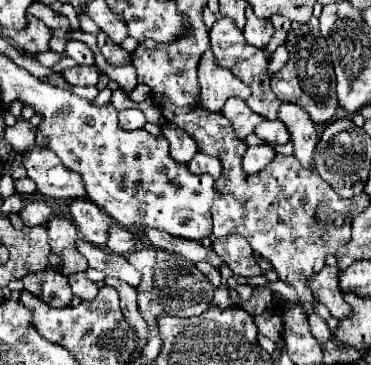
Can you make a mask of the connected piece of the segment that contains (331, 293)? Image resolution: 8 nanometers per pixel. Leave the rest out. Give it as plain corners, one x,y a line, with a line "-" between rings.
326,265
322,271
310,277
308,287
314,293
314,299
328,307
332,317
340,319
350,315
350,305
344,301
344,295
340,293
340,287
338,287
338,267

